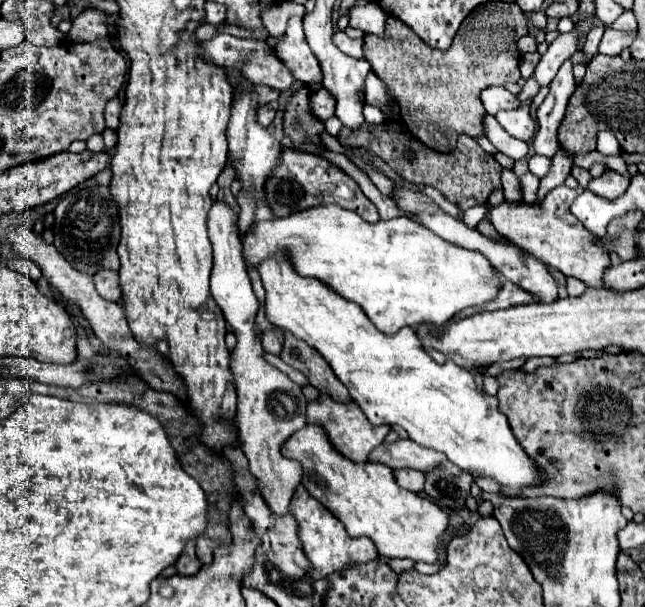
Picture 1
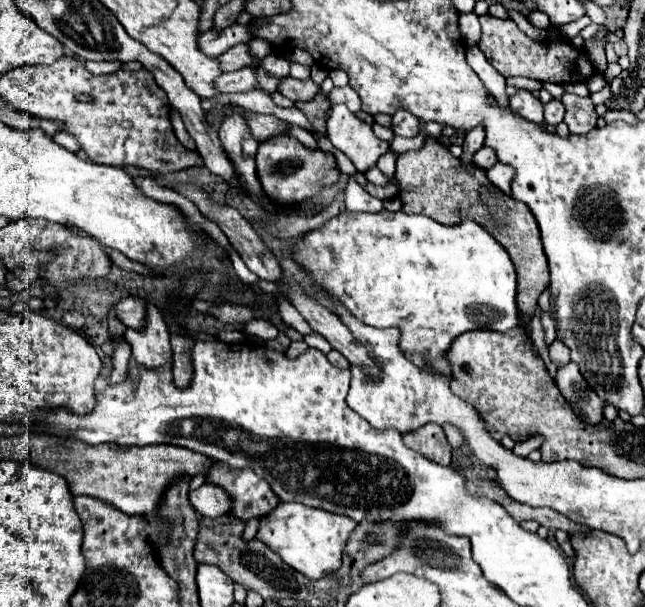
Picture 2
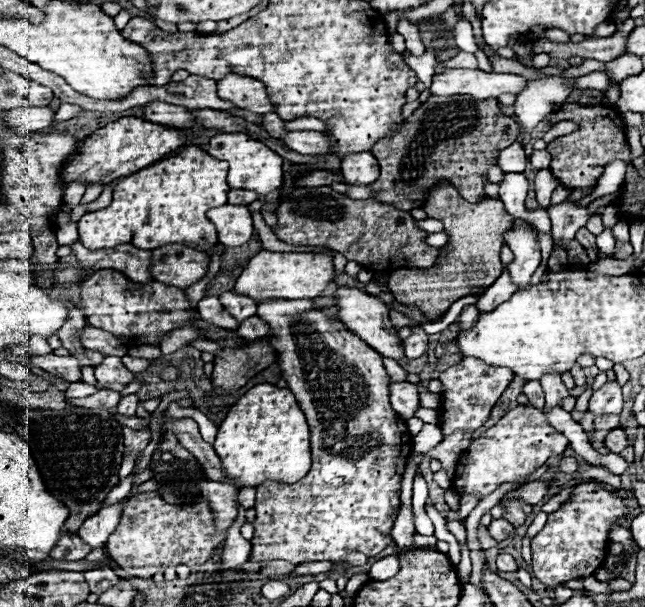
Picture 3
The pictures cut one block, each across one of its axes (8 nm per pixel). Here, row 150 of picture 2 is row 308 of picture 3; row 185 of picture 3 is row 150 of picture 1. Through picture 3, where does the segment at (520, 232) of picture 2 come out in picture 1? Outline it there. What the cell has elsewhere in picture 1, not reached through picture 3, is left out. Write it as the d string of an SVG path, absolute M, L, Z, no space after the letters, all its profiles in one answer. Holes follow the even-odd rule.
M506 2L476 6L446 52L430 48L404 22L390 16L386 20L386 36L364 34L364 58L388 92L398 98L400 118L408 130L432 150L450 152L460 134L482 136L484 106L480 92L488 86L520 80L516 44L524 34L528 34L528 18L516 4Z

